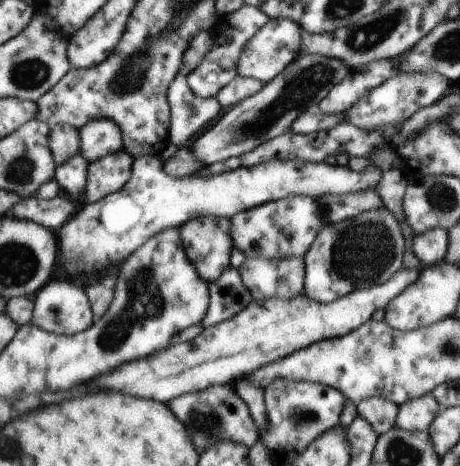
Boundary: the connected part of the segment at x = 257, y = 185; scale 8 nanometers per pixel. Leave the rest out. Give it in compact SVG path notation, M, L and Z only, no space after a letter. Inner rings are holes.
M160 156L134 158L133 172L125 188L103 201L82 205L80 212L61 229L61 260L71 274L101 270L121 260L125 262L127 256L133 256L133 252L137 252L151 237L185 225L194 218L230 219L244 210L295 195L318 197L323 193L363 192L376 186L383 173L373 164L355 172L348 165L275 159L217 175L175 178L166 172Z

